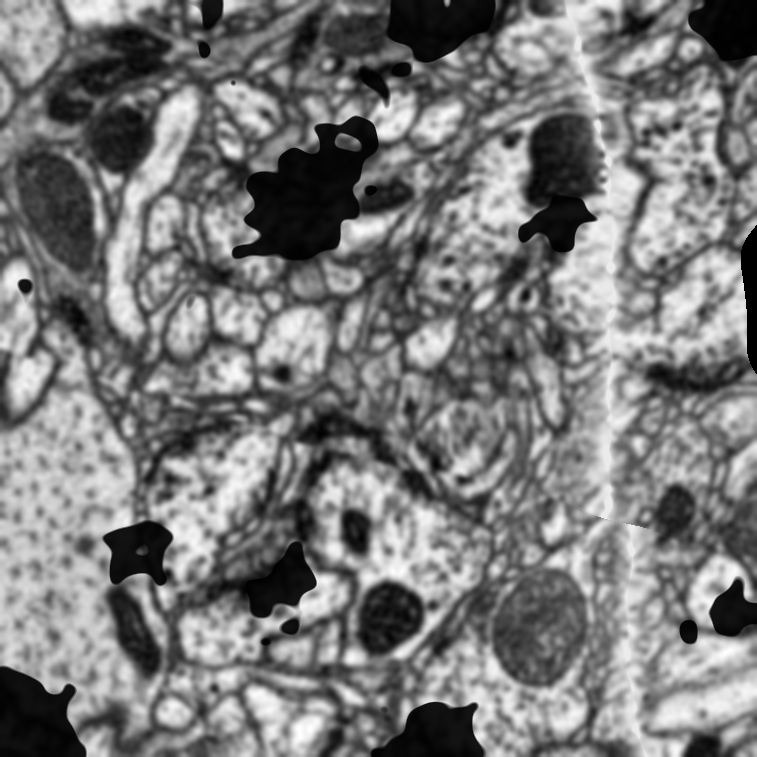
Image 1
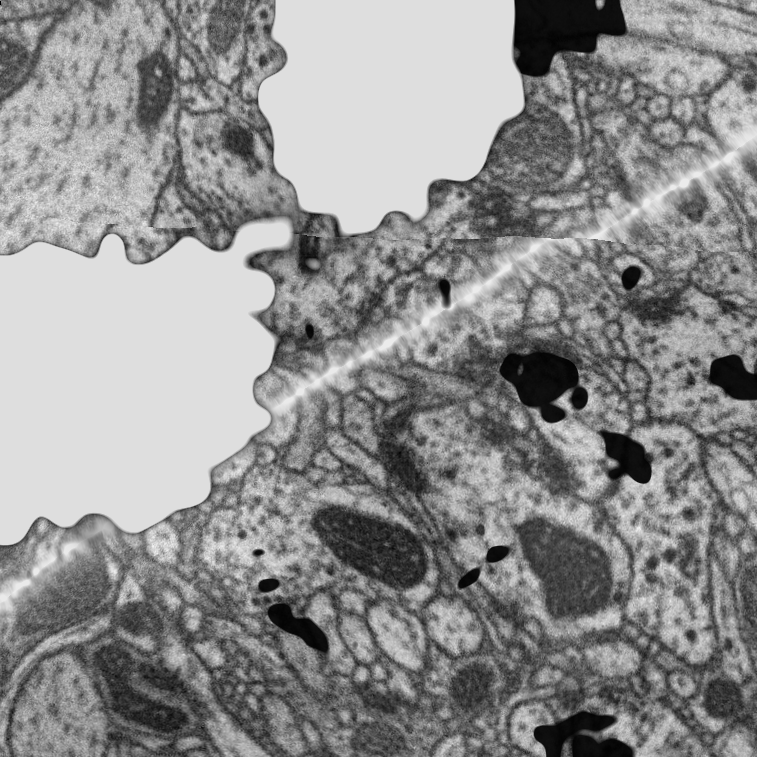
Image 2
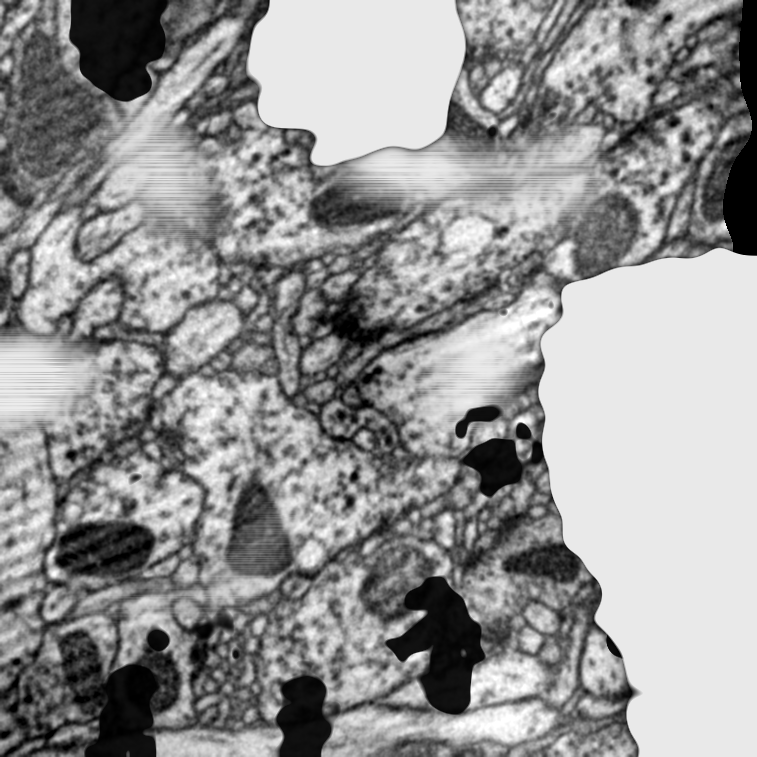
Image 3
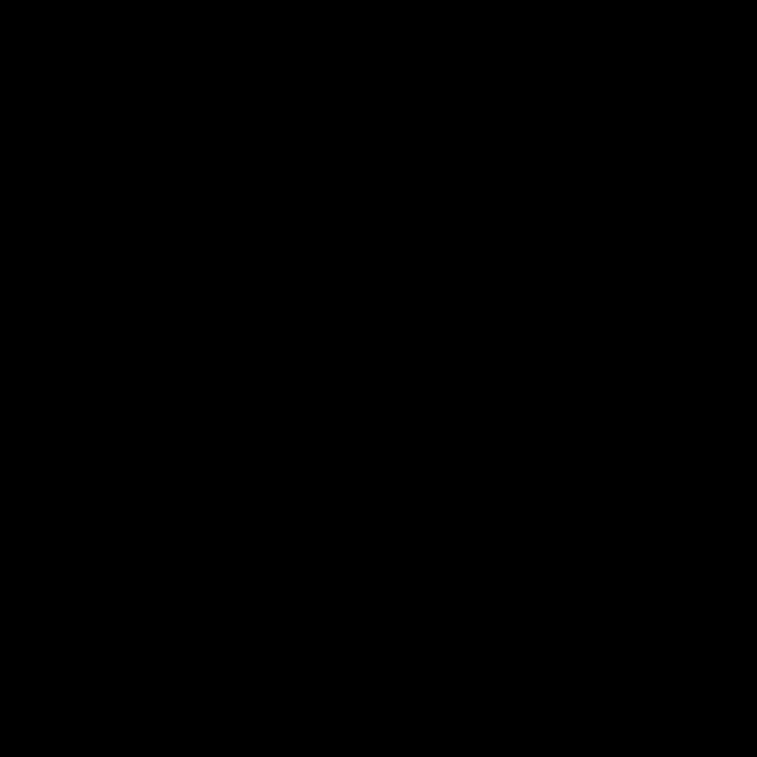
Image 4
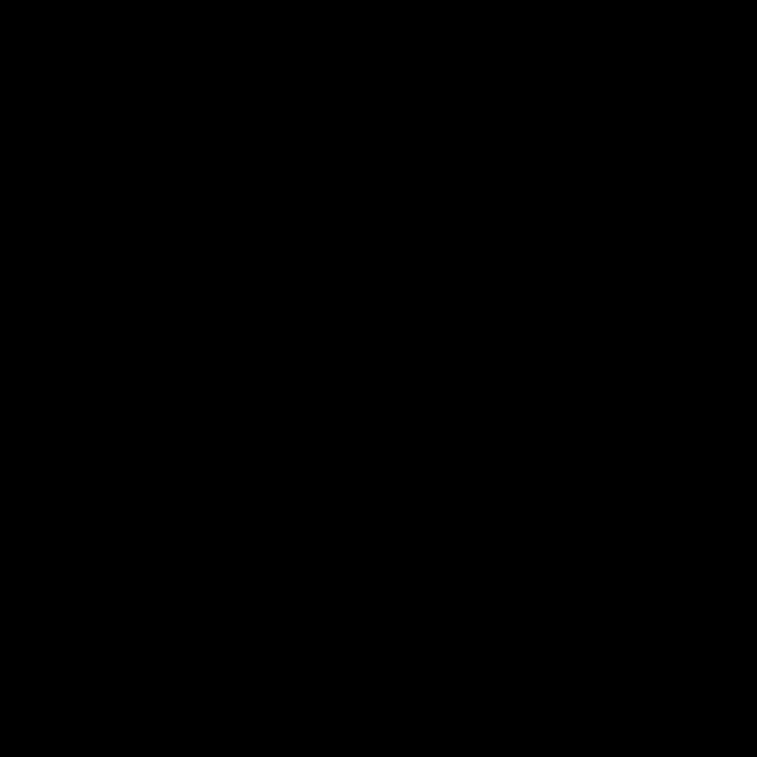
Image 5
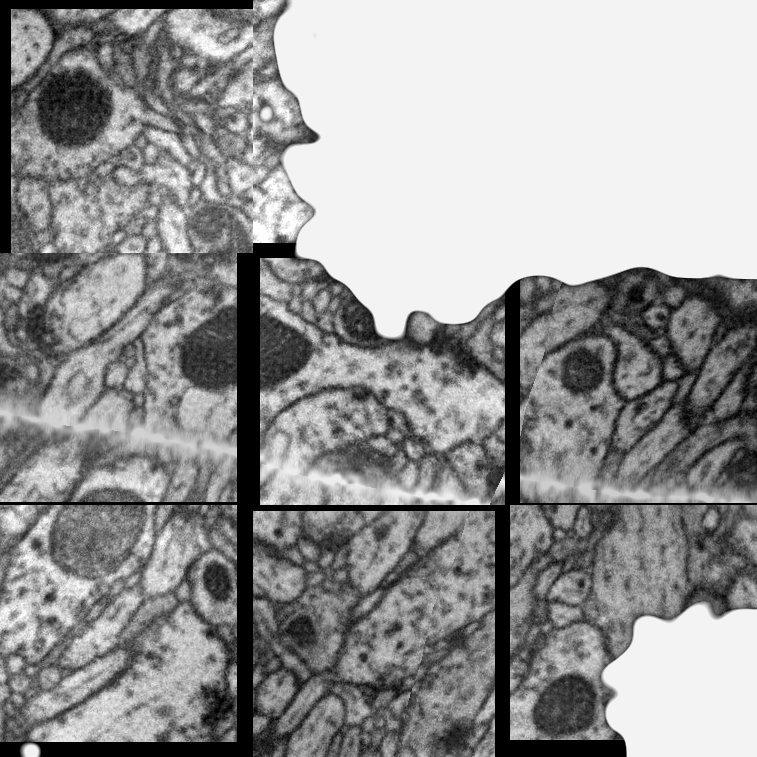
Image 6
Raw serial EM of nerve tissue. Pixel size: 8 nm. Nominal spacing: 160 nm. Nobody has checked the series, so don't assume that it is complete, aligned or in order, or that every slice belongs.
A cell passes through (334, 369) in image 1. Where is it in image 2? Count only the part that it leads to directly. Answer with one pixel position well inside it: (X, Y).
(306, 444)

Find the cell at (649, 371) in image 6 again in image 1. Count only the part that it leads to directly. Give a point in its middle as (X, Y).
(189, 327)

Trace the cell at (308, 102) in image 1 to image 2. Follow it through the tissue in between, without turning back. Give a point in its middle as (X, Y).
(320, 619)

